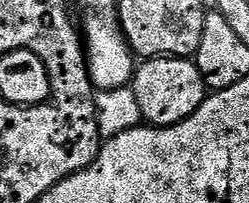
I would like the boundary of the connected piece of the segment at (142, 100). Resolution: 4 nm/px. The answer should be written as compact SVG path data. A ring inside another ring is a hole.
M147 58L134 71L134 77L132 79L132 97L136 100L136 104L138 105L139 115L141 115L149 125L161 128L164 126L175 126L177 122L182 122L185 118L191 118L191 116L200 108L200 104L206 101L208 91L204 84L204 80L198 71L197 61L191 60L190 58Z

